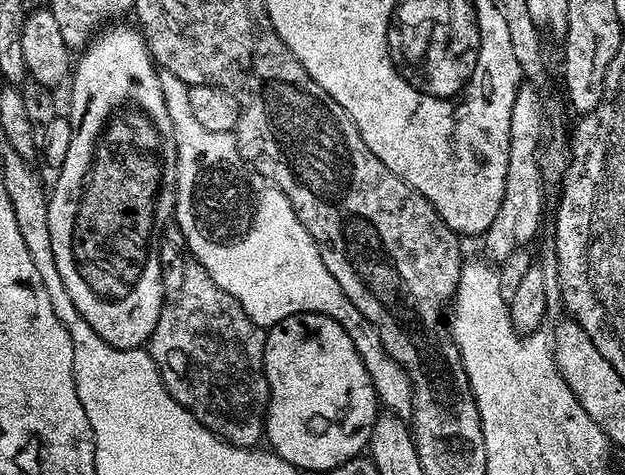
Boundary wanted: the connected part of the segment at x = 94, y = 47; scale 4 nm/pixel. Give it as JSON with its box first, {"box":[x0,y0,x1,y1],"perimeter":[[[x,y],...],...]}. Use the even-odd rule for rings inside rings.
{"box":[48,22,178,348],"perimeter":[[[114,22],[109,26],[103,27],[86,45],[82,56],[77,57],[76,63],[72,68],[72,79],[69,81],[70,86],[70,112],[68,111],[68,119],[72,126],[72,142],[68,146],[68,155],[64,157],[64,166],[57,169],[54,180],[54,188],[48,192],[48,234],[52,234],[52,254],[56,258],[56,270],[60,270],[60,278],[64,278],[64,290],[68,294],[68,298],[72,298],[72,306],[76,306],[76,310],[80,310],[80,314],[84,318],[84,322],[88,322],[88,326],[92,326],[92,330],[96,330],[96,334],[100,338],[104,338],[104,342],[108,342],[117,348],[142,348],[147,343],[152,334],[152,330],[156,330],[156,322],[160,318],[164,307],[164,297],[162,294],[162,279],[160,278],[160,254],[158,246],[164,239],[164,229],[166,223],[172,219],[174,214],[174,203],[176,202],[176,194],[178,193],[178,151],[176,150],[176,130],[172,130],[172,117],[168,114],[168,105],[164,102],[164,90],[160,90],[160,78],[158,77],[159,69],[147,51],[146,39],[143,38],[141,31],[137,27],[122,24],[126,22]]]}

